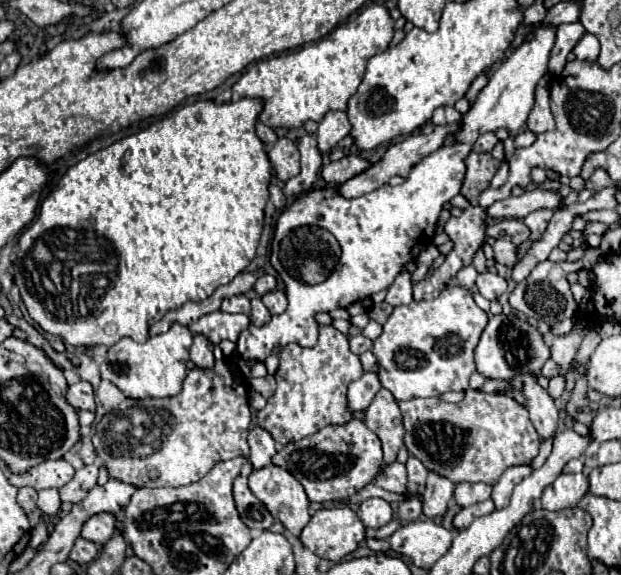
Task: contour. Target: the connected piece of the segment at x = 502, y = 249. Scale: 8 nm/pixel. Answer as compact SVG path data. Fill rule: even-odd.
M497 240L493 244L494 260L505 266L513 266L515 264L515 250L517 246L513 242L507 240Z

